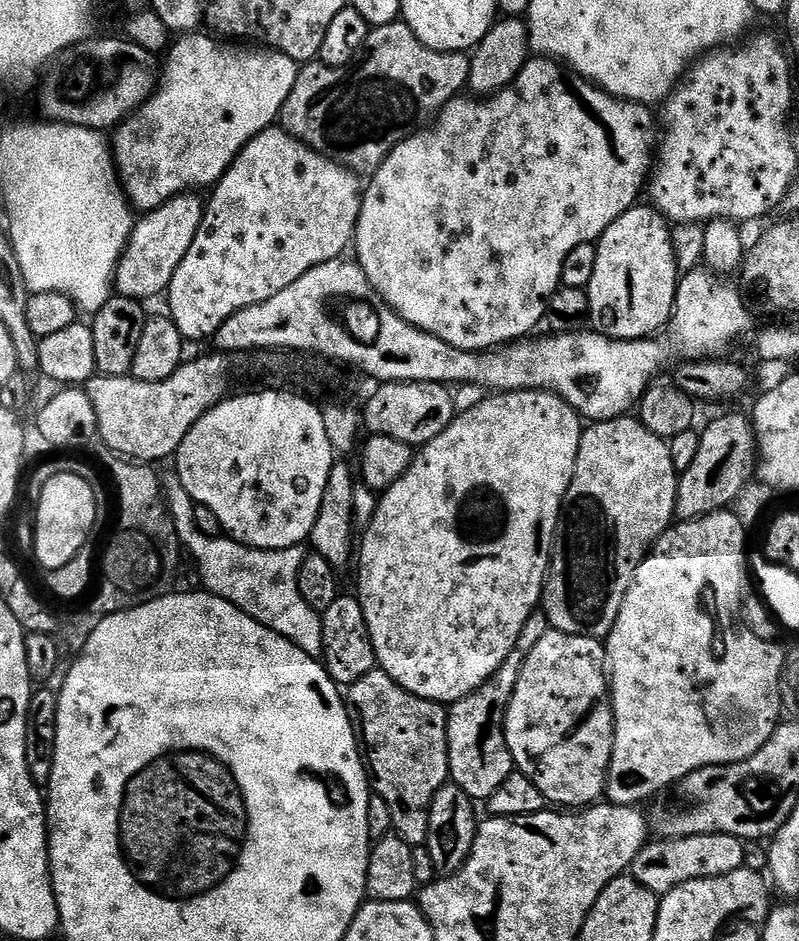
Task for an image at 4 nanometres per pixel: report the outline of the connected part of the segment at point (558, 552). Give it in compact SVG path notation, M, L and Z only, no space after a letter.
M635 415L592 422L581 431L578 462L574 466L570 490L566 490L564 504L560 507L556 539L552 542L552 562L548 579L544 581L542 611L555 631L607 637L618 618L618 610L622 610L622 602L638 566L674 523L677 483L678 473L671 461L669 441L646 430Z

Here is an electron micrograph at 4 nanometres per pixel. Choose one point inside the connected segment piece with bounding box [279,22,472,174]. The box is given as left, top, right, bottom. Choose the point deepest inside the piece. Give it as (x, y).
(396, 84)

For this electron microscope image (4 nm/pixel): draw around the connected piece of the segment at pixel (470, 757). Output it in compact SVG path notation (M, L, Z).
M512 652L504 665L478 691L471 692L466 698L448 708L448 775L451 783L457 784L473 801L487 802L494 790L498 790L498 786L502 786L502 782L506 782L506 778L510 778L514 771L510 746L504 733L504 719L514 690L518 686L518 674L522 674L524 658L525 653Z

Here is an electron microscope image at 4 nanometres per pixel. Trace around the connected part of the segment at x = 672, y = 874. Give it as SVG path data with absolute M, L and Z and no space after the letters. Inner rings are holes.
M707 832L697 836L673 835L671 839L653 839L645 844L630 865L632 877L642 886L646 886L646 890L653 892L657 898L682 886L682 882L694 882L702 878L730 874L734 870L745 867L746 844L738 836L731 836L725 832Z

